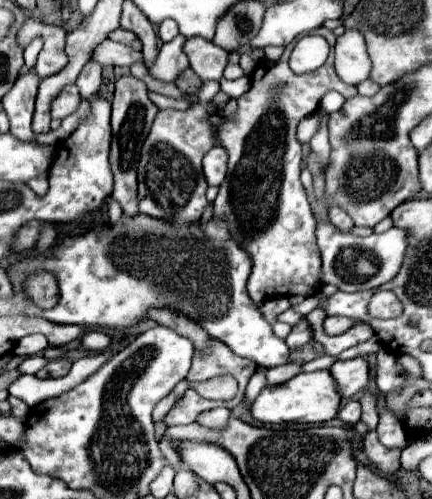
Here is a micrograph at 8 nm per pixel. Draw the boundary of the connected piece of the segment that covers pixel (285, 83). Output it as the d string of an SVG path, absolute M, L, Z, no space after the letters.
M297 38L285 46L277 62L263 60L257 66L251 76L251 90L237 100L237 112L217 132L219 144L225 144L229 154L229 170L215 198L215 216L227 216L237 244L251 254L253 270L247 290L257 306L273 296L299 294L307 298L323 288L321 254L315 242L315 216L299 180L303 152L295 138L295 128L305 116L317 112L321 98L329 90L345 98L357 96L357 88L345 84L335 74L333 52L321 68L301 76L293 74L289 54L295 42Z

